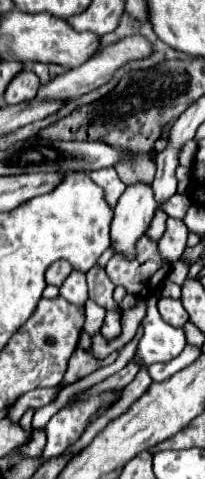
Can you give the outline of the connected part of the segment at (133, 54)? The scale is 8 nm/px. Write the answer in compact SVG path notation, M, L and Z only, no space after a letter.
M138 33L136 35L128 35L128 37L120 39L118 43L106 45L102 51L98 51L90 61L86 61L78 69L72 69L72 71L68 71L64 75L58 75L48 85L42 85L36 97L50 97L50 99L66 99L68 97L68 99L78 99L78 97L90 93L90 91L106 85L112 79L112 75L118 69L122 69L126 63L138 61L138 59L146 59L150 55L152 55L152 43L146 37L142 37Z

